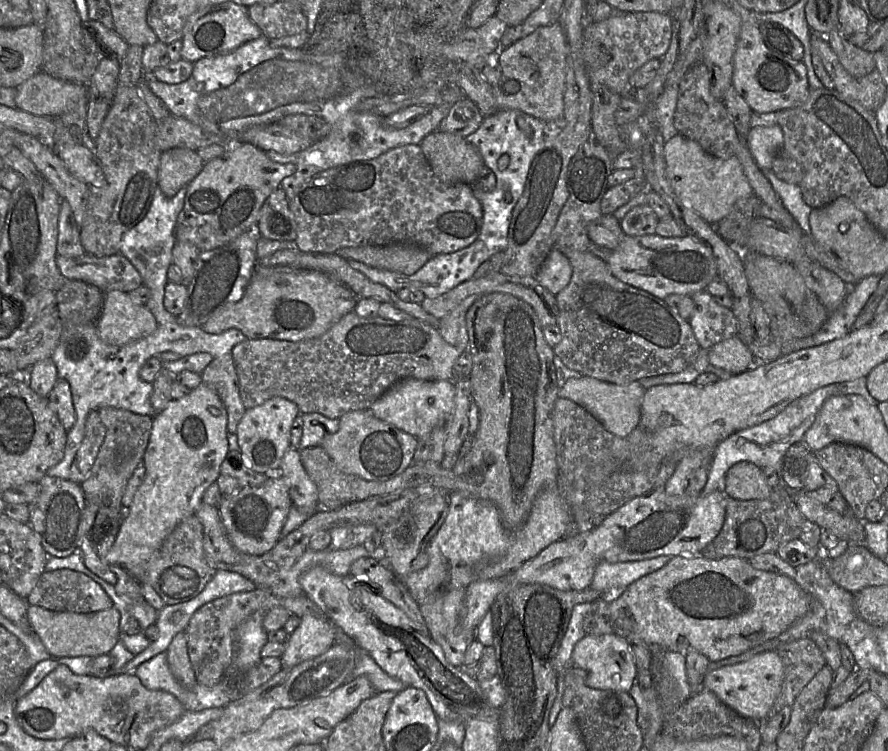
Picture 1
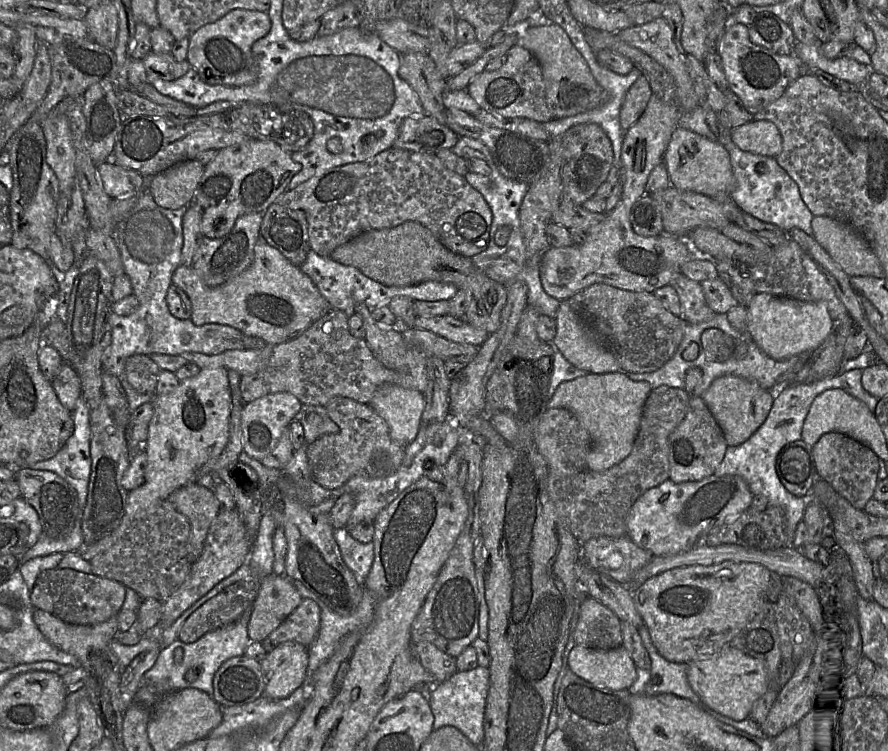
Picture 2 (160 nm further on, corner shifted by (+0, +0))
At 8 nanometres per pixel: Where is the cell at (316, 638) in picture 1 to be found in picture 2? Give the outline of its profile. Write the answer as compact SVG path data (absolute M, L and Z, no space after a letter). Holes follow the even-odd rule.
M286 641L267 653L260 663L266 683L263 695L275 700L284 699L306 682L308 647Z

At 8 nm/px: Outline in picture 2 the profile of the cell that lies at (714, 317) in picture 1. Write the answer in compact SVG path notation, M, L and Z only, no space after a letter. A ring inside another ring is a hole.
M680 273L670 284L678 294L686 323L701 323L713 318L715 312L707 305L700 283Z

